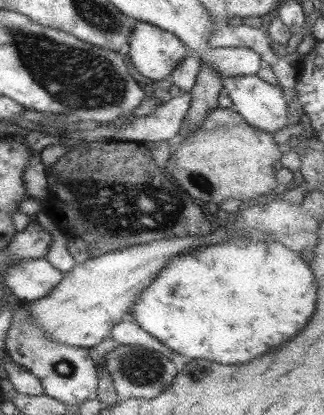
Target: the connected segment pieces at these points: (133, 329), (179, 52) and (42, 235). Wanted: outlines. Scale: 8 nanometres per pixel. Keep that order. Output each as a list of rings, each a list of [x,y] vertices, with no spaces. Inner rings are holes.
[[[130,319],[119,320],[111,329],[109,337],[114,340],[115,344],[142,346],[147,350],[157,351],[165,355],[171,361],[175,354],[171,349],[168,349],[166,346],[163,346],[161,342],[157,341],[156,338],[148,335],[135,321]]]
[[[137,21],[126,51],[135,70],[145,79],[160,81],[187,55],[185,46],[173,34]]]
[[[29,223],[22,231],[16,232],[6,244],[6,260],[31,260],[44,258],[51,244],[51,235],[39,223]]]

